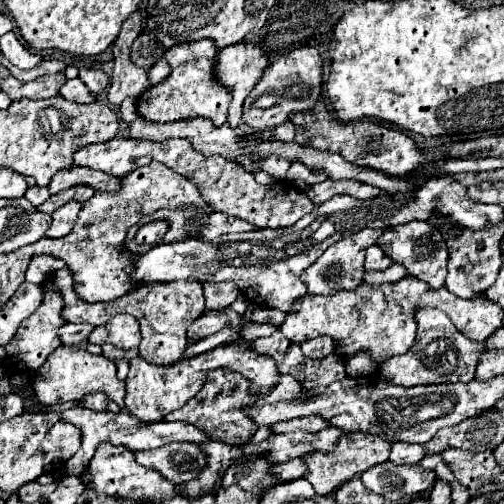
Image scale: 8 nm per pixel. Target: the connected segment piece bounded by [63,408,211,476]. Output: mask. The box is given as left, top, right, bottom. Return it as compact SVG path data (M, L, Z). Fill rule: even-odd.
M71 408L71 410L65 410L63 412L63 422L71 422L75 424L77 428L81 428L83 432L83 444L81 444L81 450L65 464L67 470L65 474L77 474L81 476L81 468L87 468L89 460L93 458L95 454L95 448L99 442L111 442L111 444L123 444L123 446L129 446L129 450L135 450L135 452L143 452L143 450L155 450L159 446L165 446L169 442L191 442L191 444L207 444L211 438L209 434L205 434L203 430L199 430L197 426L193 424L187 424L187 422L137 422L127 410L121 410L121 412L109 412L109 410L103 410L103 412L95 412L95 410L89 410L89 408Z

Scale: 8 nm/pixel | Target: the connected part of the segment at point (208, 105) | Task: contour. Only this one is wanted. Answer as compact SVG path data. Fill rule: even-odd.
M213 40L201 42L185 42L169 48L165 52L167 62L171 64L171 74L165 82L151 86L137 98L137 114L151 122L175 122L187 118L209 118L215 126L221 126L227 118L227 108L231 102L231 94L213 80L213 58L217 54L217 46Z

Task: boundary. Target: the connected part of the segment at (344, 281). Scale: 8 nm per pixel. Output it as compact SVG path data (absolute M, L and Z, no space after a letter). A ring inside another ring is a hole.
M363 228L357 234L345 236L341 242L337 242L337 246L331 246L329 250L325 250L315 264L309 266L309 270L305 270L303 278L305 278L305 286L309 288L309 294L333 294L337 290L353 290L353 286L357 286L357 282L361 282L361 274L363 274L363 258L365 258L365 250L369 246L373 246L381 234L387 228Z

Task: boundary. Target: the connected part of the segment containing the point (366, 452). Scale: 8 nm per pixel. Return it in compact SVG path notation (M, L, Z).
M347 432L345 436L339 438L339 442L331 452L315 450L301 456L301 462L305 462L307 466L305 478L313 484L317 494L329 494L337 490L337 486L341 486L343 482L351 480L353 476L363 474L371 466L385 462L389 458L389 450L391 450L391 442L385 442L385 438L375 438L373 434L365 434L365 432Z

